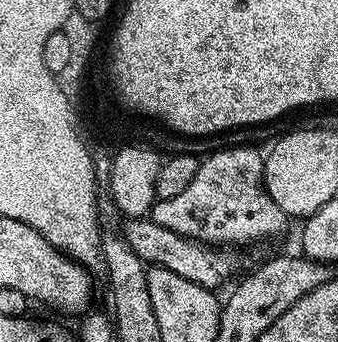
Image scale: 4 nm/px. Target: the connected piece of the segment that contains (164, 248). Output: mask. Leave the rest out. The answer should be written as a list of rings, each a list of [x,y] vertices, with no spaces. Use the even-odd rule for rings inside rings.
[[[147,216],[127,218],[124,223],[121,237],[145,264],[169,268],[169,272],[177,272],[177,276],[185,276],[185,280],[193,280],[193,284],[201,284],[207,290],[218,291],[222,282],[230,283],[236,277],[239,258],[234,249],[220,248],[198,238],[188,238],[186,234],[169,232],[169,228],[161,228],[161,224],[152,222]]]

